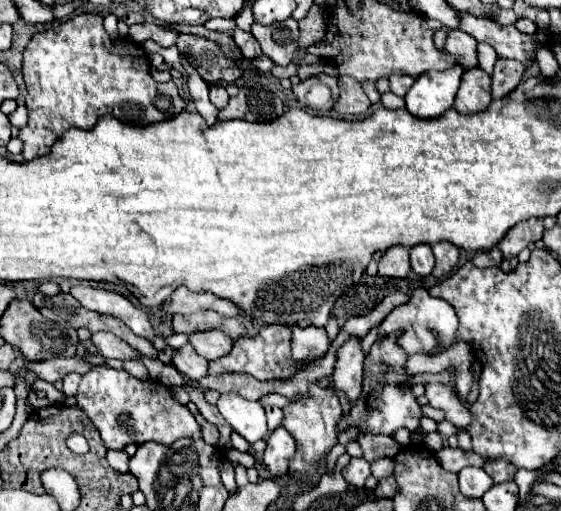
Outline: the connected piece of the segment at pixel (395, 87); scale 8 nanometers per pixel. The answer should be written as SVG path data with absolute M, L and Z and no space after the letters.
M393 74L393 76L389 76L389 82L391 82L391 92L393 94L405 96L407 90L413 86L415 78L413 76L403 76L403 74Z

